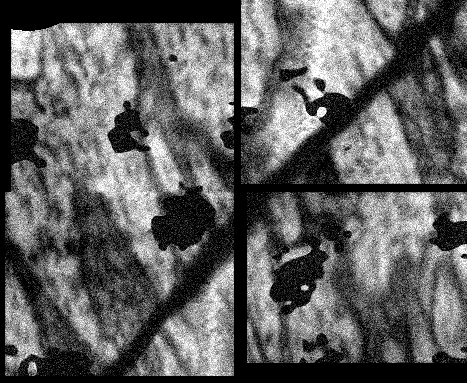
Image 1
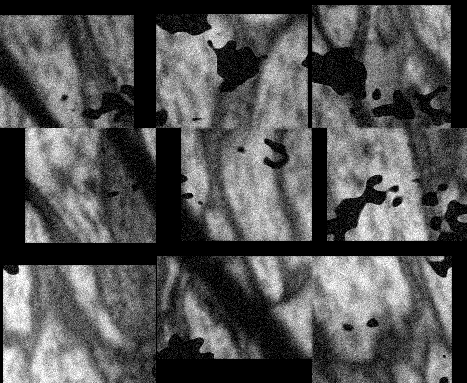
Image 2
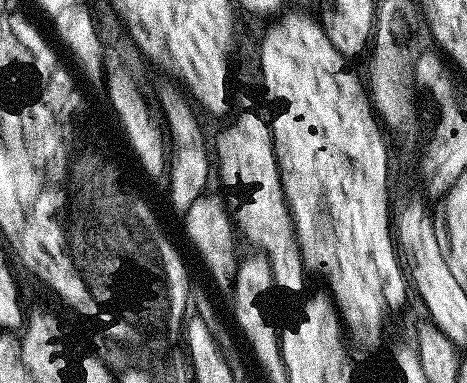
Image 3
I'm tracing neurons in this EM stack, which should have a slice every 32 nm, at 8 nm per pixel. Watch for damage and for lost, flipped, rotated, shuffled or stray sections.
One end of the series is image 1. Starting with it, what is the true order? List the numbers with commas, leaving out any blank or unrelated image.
1, 2, 3

